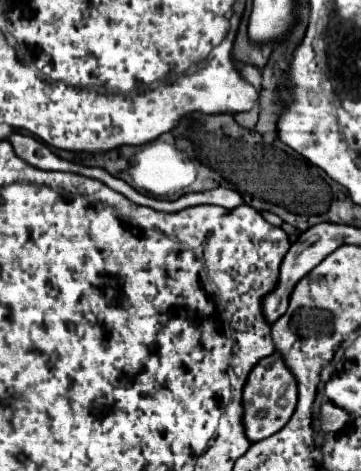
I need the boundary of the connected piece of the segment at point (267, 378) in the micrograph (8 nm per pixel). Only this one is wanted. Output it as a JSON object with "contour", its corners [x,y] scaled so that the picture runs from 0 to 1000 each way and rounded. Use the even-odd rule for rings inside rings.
{"contour":[[[759,749],[748,758],[731,758],[726,766],[715,766],[698,779],[698,788],[687,792],[687,805],[681,805],[681,817],[670,830],[670,864],[676,864],[670,907],[676,907],[681,928],[704,941],[704,936],[720,936],[720,932],[748,928],[753,919],[776,915],[809,885],[820,851],[825,851],[820,805],[803,796],[781,758],[770,749]]]}

